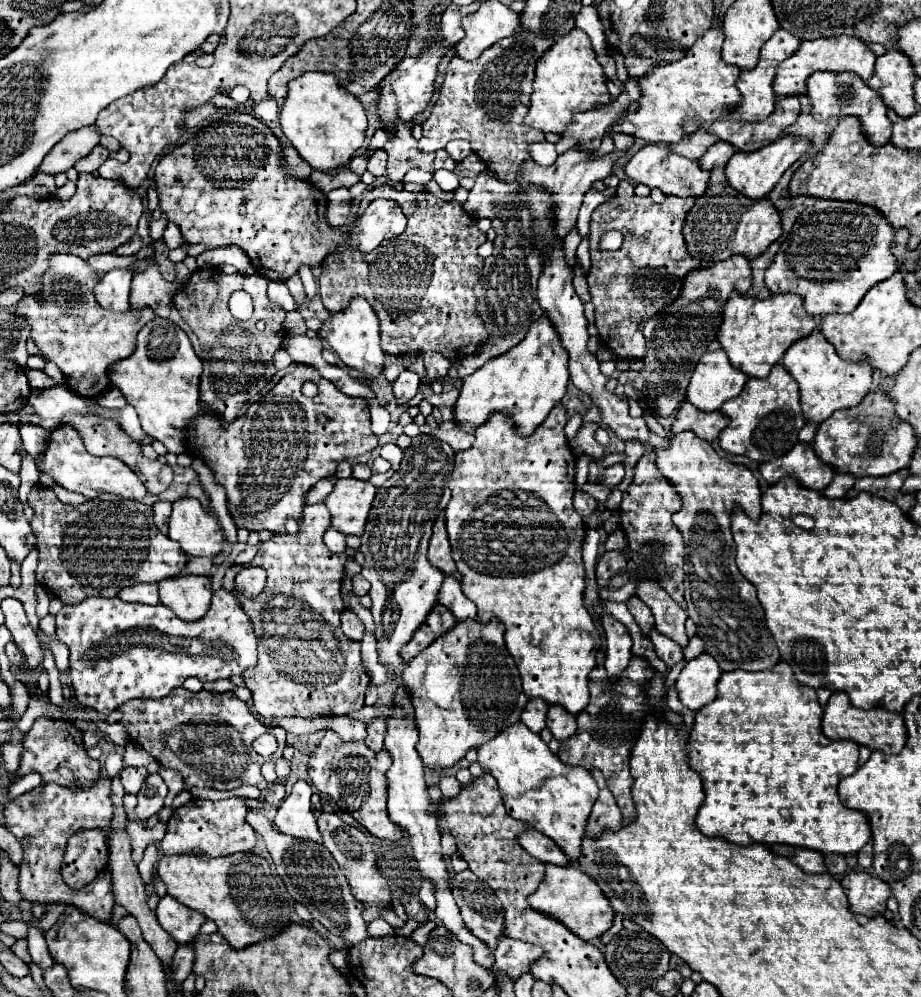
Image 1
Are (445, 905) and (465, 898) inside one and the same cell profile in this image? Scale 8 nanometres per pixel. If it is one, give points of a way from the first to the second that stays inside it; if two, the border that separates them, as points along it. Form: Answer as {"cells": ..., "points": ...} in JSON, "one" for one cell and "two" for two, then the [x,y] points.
{"cells":"two","points":[[454,873],[449,883],[454,900],[460,907],[462,918],[468,930],[476,938],[482,940],[491,950]]}

